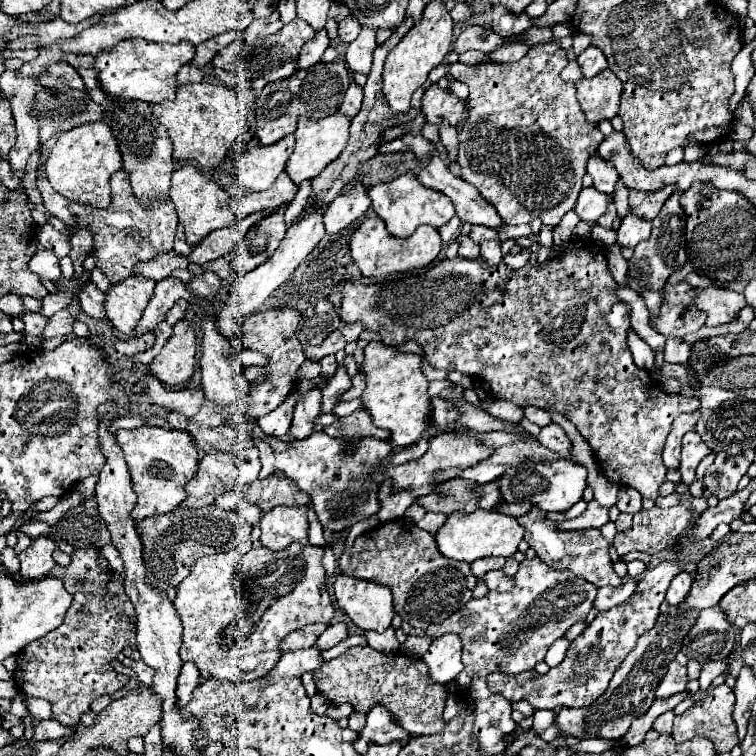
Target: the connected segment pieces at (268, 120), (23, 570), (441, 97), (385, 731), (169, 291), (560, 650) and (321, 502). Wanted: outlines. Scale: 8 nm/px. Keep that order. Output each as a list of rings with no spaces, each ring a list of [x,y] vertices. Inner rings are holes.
[[[318,62],[312,68],[296,70],[292,76],[284,80],[266,84],[260,96],[256,98],[256,138],[262,144],[274,144],[284,136],[294,134],[298,116],[324,118],[328,114],[334,114],[344,100],[348,84],[350,76],[342,62],[330,62],[330,64]]]
[[[46,536],[34,538],[32,546],[18,554],[18,558],[20,558],[20,576],[28,582],[46,578],[50,574],[50,570],[56,566],[56,562],[52,558],[54,550],[56,550],[56,544],[50,538],[46,538]]]
[[[432,84],[422,98],[422,112],[428,122],[448,120],[452,126],[460,124],[468,114],[468,102],[460,100],[456,94],[442,90],[438,84]]]
[[[376,706],[368,712],[366,716],[366,726],[358,732],[358,740],[356,740],[356,752],[364,754],[368,750],[370,742],[376,744],[388,744],[392,740],[410,740],[412,734],[408,734],[404,728],[400,728],[390,712],[382,706]]]
[[[178,278],[160,280],[156,284],[156,290],[154,290],[154,294],[152,294],[152,298],[150,298],[150,302],[148,302],[148,306],[146,306],[136,330],[130,336],[120,334],[120,332],[114,330],[114,336],[122,338],[122,340],[128,340],[132,336],[138,336],[138,334],[144,334],[148,330],[154,330],[164,320],[164,316],[172,308],[172,304],[176,300],[180,300],[180,298],[184,298],[188,302],[202,302],[202,298],[188,294],[188,288],[186,288],[186,284],[182,280],[178,280]]]
[[[566,638],[556,640],[556,642],[554,642],[554,646],[552,646],[552,648],[548,650],[548,654],[546,654],[546,664],[548,664],[550,668],[558,666],[558,664],[564,660],[564,656],[566,656],[568,646],[570,646],[570,642],[568,642]]]
[[[312,432],[308,440],[290,440],[294,446],[288,452],[274,452],[268,444],[256,444],[260,450],[260,478],[266,478],[272,472],[282,472],[288,476],[302,492],[312,498],[314,510],[330,510],[330,520],[322,522],[324,530],[332,534],[342,532],[358,520],[364,520],[380,510],[378,488],[382,478],[376,476],[380,464],[386,464],[392,456],[392,448],[386,440],[364,438],[348,444],[348,440],[330,438],[326,432]]]

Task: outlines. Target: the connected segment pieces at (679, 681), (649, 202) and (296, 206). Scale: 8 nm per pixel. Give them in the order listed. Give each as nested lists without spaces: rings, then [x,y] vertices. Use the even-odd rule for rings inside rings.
[[[676,660],[670,662],[666,676],[662,678],[660,686],[656,688],[656,698],[668,698],[672,694],[684,692],[686,690],[686,666],[680,666]]]
[[[666,186],[658,192],[638,192],[630,190],[630,214],[640,216],[642,220],[652,220],[658,216],[664,200],[674,192],[672,186]]]
[[[304,180],[304,184],[300,184],[300,190],[298,190],[296,198],[284,210],[284,222],[286,224],[292,224],[294,218],[304,210],[310,194],[312,194],[312,180]]]

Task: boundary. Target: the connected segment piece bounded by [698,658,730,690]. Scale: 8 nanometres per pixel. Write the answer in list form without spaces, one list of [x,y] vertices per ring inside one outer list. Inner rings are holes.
[[[730,658],[728,660],[720,660],[720,662],[704,662],[702,664],[702,674],[698,678],[700,690],[706,690],[716,676],[728,674],[728,672],[730,672]]]

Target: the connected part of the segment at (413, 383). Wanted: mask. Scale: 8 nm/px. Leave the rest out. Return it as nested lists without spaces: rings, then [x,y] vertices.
[[[368,342],[368,346],[364,348],[364,364],[362,364],[362,372],[366,374],[366,390],[362,394],[362,406],[370,412],[374,424],[378,428],[386,428],[390,430],[390,438],[396,446],[410,446],[414,444],[424,430],[430,424],[432,418],[432,400],[428,396],[428,380],[422,372],[422,358],[420,354],[412,354],[412,352],[400,352],[394,346],[386,346],[382,342]]]

